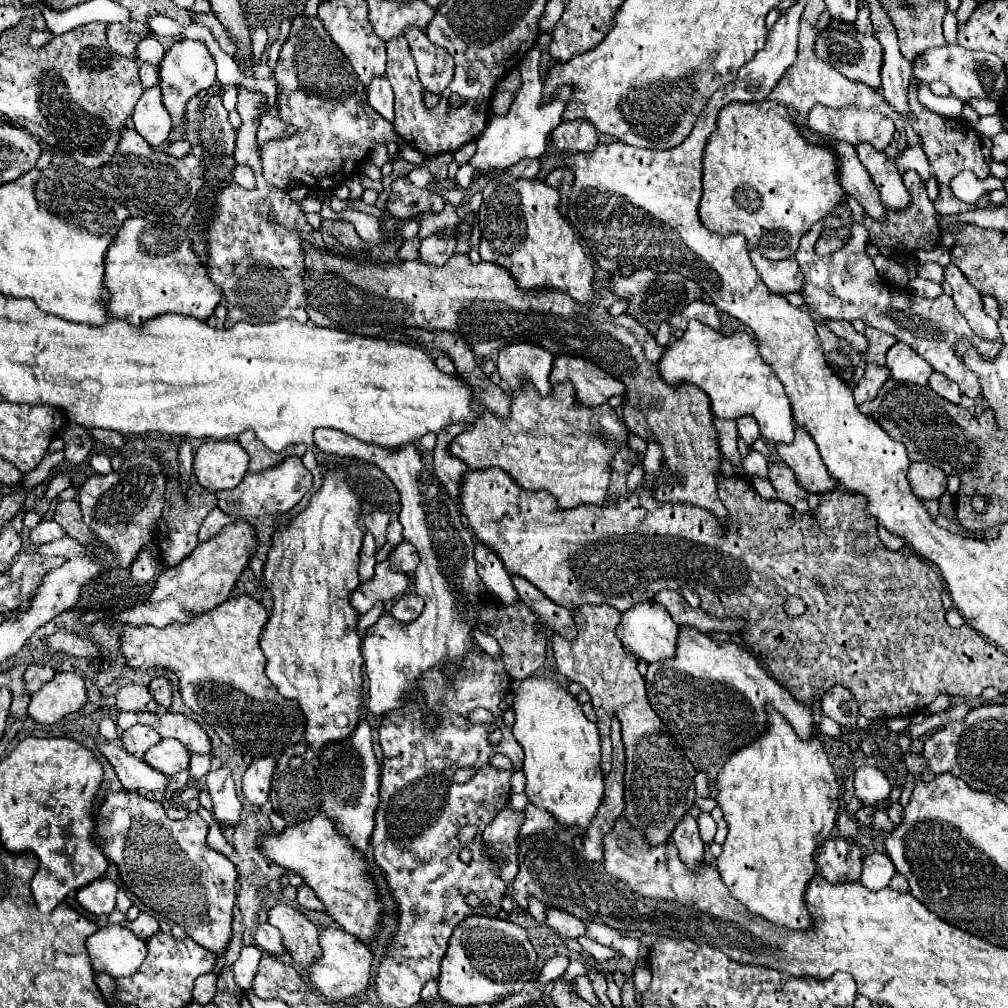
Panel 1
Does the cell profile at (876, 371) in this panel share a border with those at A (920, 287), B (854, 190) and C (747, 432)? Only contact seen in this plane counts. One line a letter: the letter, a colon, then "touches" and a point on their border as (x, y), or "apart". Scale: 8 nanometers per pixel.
A: apart
B: apart
C: apart

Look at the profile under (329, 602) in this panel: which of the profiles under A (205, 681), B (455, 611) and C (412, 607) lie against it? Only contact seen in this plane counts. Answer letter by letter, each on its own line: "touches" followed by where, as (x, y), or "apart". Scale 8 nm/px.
A: touches (273, 684)
B: touches (363, 662)
C: apart

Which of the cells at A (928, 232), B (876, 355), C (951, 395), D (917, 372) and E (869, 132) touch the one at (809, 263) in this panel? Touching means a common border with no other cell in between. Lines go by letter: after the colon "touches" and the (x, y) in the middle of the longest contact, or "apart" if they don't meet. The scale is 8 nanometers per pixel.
A: touches (866, 229)
B: touches (883, 331)
C: touches (951, 379)
D: touches (918, 354)
E: apart

